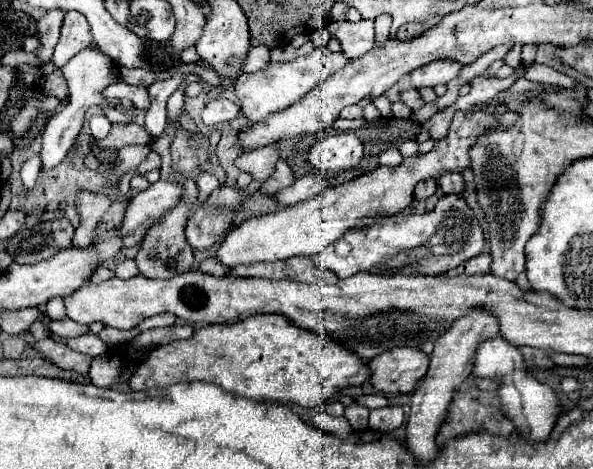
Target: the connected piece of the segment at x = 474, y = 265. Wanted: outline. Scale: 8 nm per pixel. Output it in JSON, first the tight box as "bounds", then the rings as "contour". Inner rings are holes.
{"bounds":[448,253,492,275],"contour":[[[480,253],[478,257],[472,257],[470,261],[466,261],[464,265],[448,271],[450,275],[458,275],[458,273],[468,273],[468,275],[474,275],[474,273],[488,273],[490,271],[490,261],[492,257],[488,253]]]}

